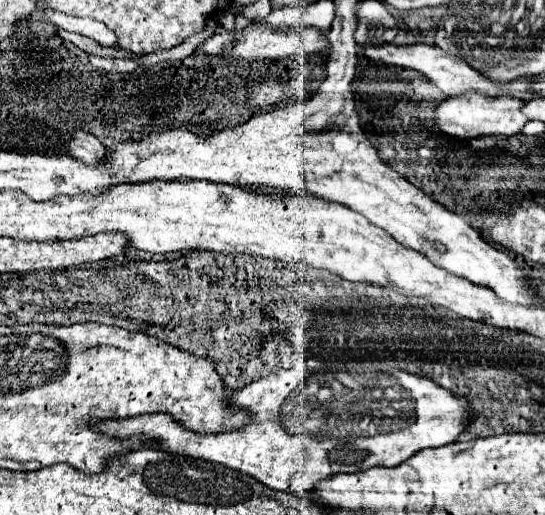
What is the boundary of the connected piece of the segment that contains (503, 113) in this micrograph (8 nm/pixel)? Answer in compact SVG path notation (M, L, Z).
M467 93L461 97L449 97L437 105L437 125L451 137L477 139L477 137L509 137L521 133L529 123L529 117L521 113L525 101L521 97L487 97L483 93Z

